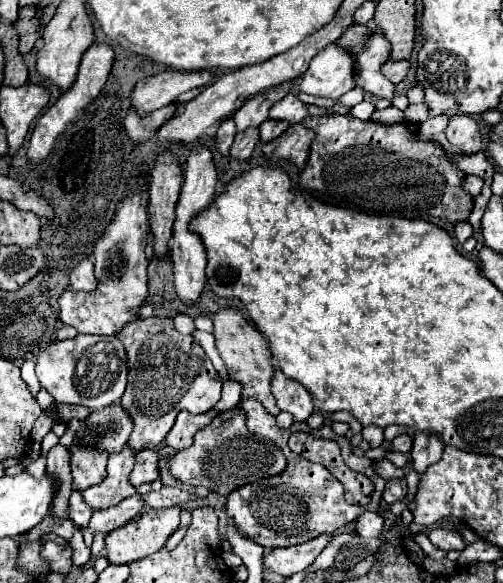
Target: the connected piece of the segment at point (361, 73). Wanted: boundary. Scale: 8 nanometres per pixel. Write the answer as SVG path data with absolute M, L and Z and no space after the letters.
M365 25L349 27L337 43L357 59L357 85L371 95L393 99L395 87L381 73L383 63L391 55L391 43L381 33L373 35Z

